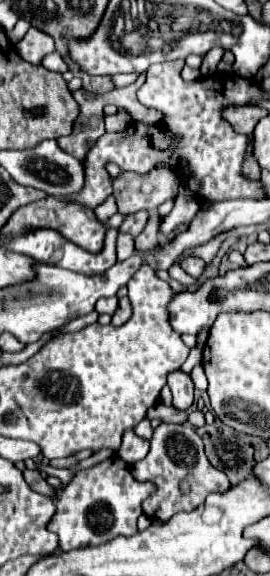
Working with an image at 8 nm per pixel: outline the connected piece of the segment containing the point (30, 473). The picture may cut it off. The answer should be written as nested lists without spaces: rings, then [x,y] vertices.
[[[25,469],[23,471],[23,477],[28,483],[30,488],[36,493],[42,493],[42,495],[52,495],[54,489],[42,479],[42,475],[38,473],[38,469]]]

